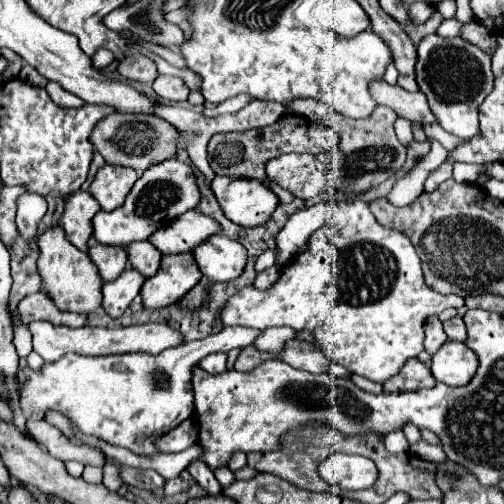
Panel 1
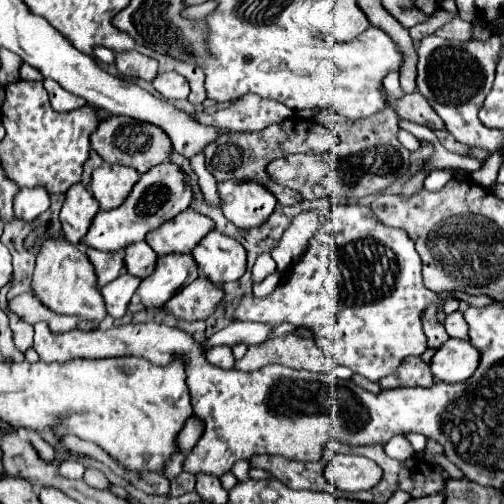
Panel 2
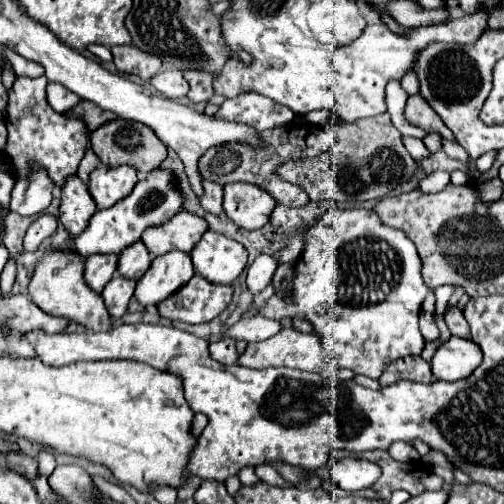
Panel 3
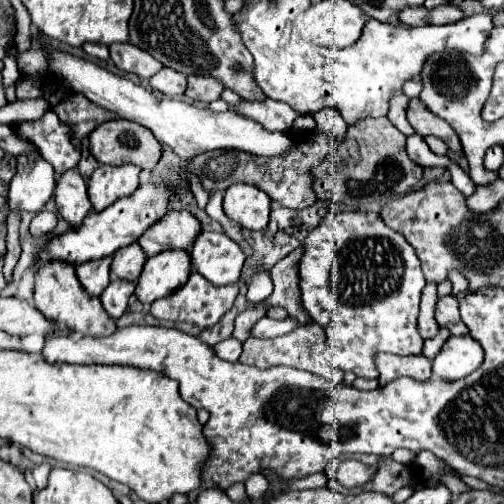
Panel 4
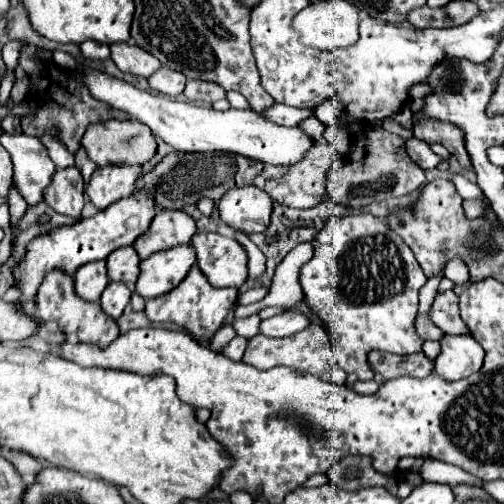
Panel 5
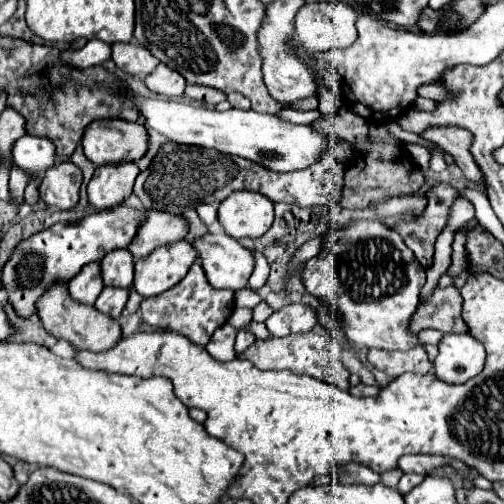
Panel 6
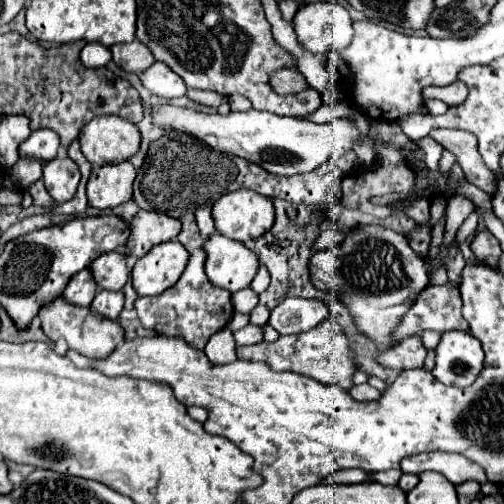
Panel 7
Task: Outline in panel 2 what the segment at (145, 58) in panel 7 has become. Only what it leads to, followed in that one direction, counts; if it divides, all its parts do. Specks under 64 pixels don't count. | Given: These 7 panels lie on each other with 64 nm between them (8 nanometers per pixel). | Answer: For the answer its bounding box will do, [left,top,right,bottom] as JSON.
[116,50,158,80]

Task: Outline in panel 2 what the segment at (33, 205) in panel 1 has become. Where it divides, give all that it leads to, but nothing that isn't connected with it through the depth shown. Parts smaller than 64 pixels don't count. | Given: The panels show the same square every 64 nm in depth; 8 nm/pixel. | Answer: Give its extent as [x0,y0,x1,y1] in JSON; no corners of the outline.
[14,188,50,222]

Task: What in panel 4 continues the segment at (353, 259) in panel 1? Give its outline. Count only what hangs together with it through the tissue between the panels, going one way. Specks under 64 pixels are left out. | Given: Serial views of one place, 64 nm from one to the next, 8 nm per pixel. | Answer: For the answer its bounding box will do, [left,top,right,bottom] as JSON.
[300,212,426,378]

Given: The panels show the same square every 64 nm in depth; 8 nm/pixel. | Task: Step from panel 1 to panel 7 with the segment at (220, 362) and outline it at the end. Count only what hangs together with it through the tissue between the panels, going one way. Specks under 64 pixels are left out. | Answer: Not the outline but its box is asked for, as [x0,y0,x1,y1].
[234,324,264,346]

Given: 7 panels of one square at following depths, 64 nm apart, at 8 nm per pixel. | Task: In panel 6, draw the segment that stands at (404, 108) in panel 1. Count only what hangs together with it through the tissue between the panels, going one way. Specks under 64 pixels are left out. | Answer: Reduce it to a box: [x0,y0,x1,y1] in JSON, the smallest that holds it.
[422,126,484,186]

